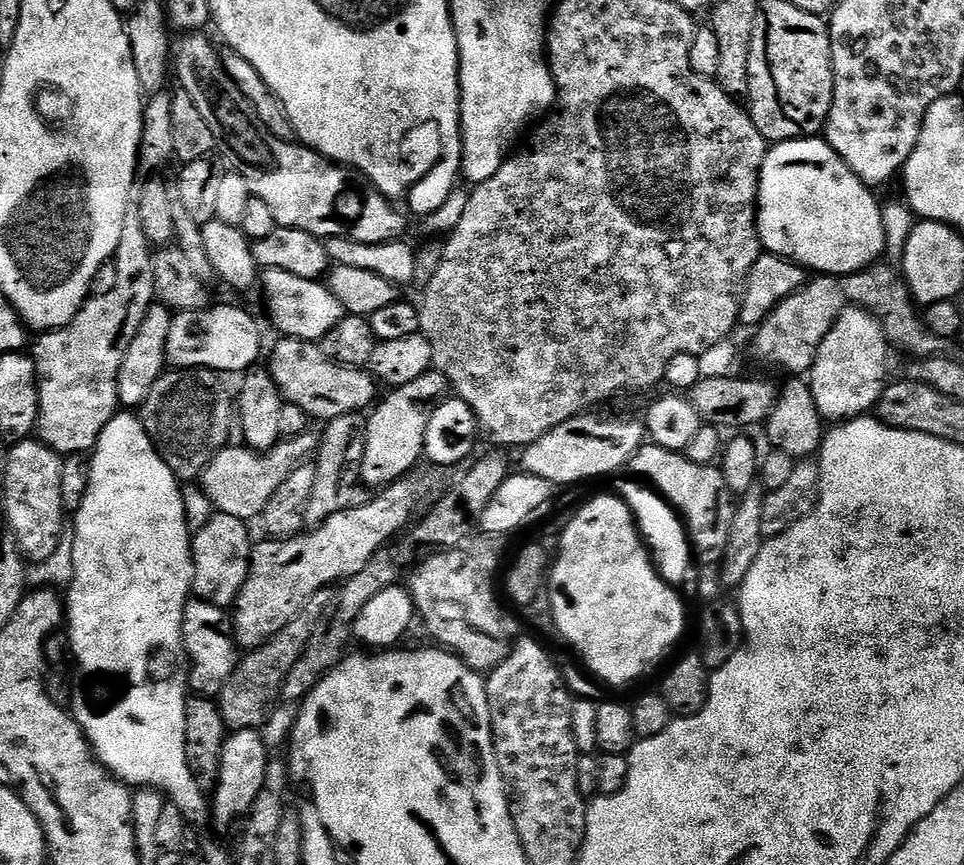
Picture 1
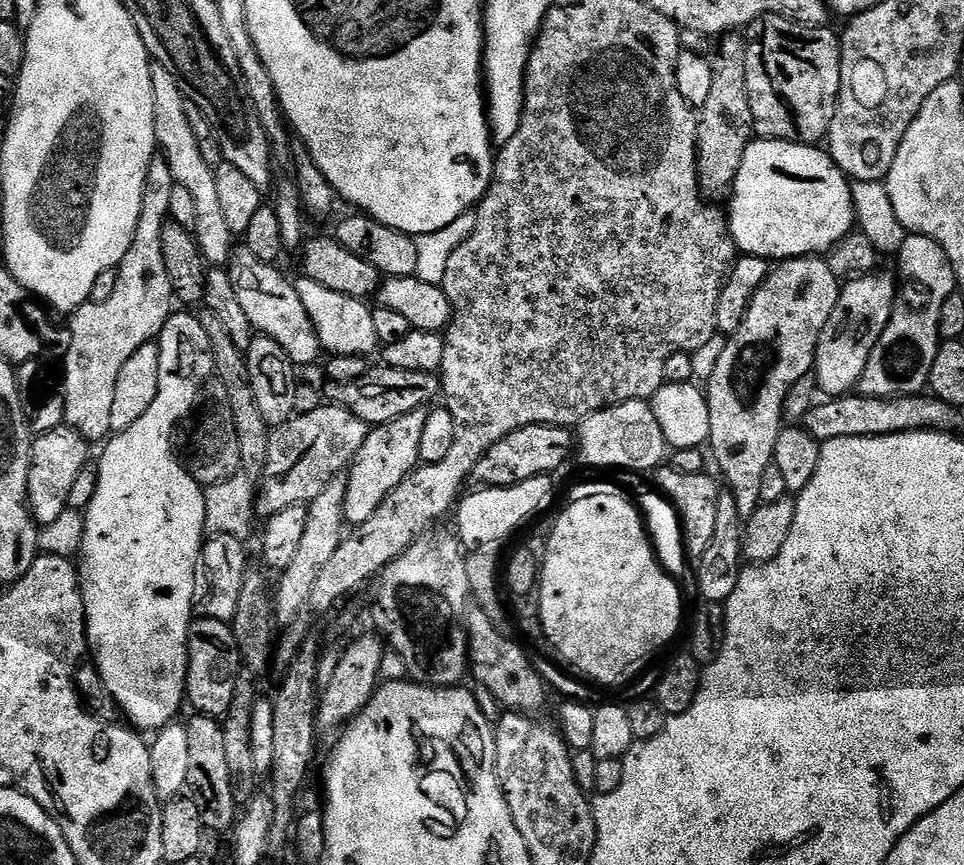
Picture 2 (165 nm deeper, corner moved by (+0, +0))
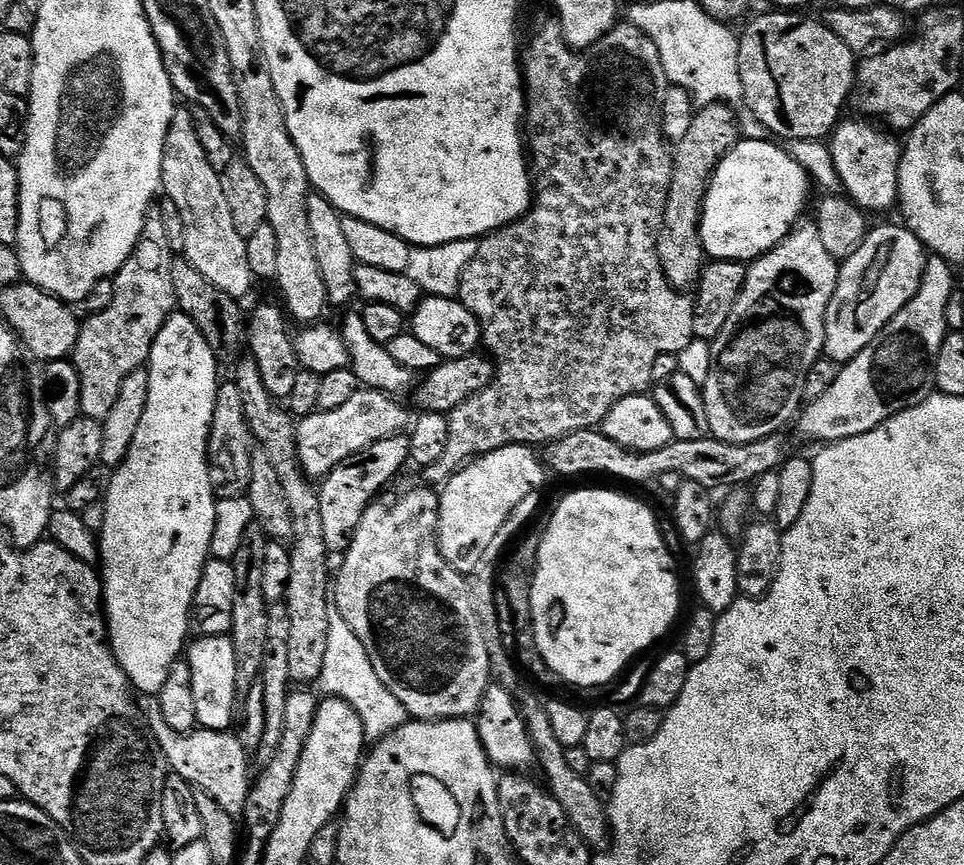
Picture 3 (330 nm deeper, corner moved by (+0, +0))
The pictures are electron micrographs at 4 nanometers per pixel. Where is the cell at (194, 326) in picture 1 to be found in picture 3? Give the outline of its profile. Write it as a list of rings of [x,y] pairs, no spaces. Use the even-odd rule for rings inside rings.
[[[179,310],[173,312],[162,326],[146,365],[148,373],[146,414],[142,414],[142,422],[138,422],[138,431],[134,434],[134,442],[130,442],[130,450],[124,461],[111,473],[106,484],[106,491],[102,497],[105,504],[105,525],[98,533],[100,546],[98,568],[102,573],[102,583],[104,585],[104,607],[102,611],[105,620],[108,622],[108,642],[112,645],[112,653],[116,655],[116,660],[122,666],[124,673],[127,674],[129,685],[140,694],[158,694],[162,690],[162,686],[166,686],[166,678],[170,674],[172,665],[181,659],[182,653],[190,640],[189,616],[192,612],[194,594],[198,590],[202,570],[207,566],[212,551],[218,493],[212,489],[213,473],[210,471],[208,462],[208,439],[210,438],[214,406],[216,405],[216,390],[218,387],[216,368],[218,369],[218,361],[215,354],[210,350],[206,338],[202,338],[202,330],[198,330],[198,326],[194,326],[194,322],[190,322],[190,318],[184,312]]]

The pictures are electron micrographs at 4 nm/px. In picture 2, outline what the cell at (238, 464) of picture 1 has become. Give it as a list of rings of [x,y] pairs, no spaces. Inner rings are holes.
[[[319,406],[310,414],[293,415],[291,420],[271,429],[268,437],[268,465],[264,467],[262,483],[256,496],[257,517],[267,518],[278,514],[278,510],[286,510],[286,506],[295,504],[309,505],[335,476],[341,475],[351,465],[353,458],[362,450],[362,442],[366,442],[370,425],[362,422],[354,414],[350,414],[339,406]]]

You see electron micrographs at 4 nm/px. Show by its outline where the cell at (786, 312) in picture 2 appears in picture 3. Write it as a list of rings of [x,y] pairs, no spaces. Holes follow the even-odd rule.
[[[801,223],[770,251],[747,265],[746,282],[722,334],[711,341],[710,374],[702,386],[708,430],[714,440],[749,444],[781,431],[801,411],[810,366],[821,359],[826,334],[826,310],[838,286],[840,264],[826,251],[815,223]]]

